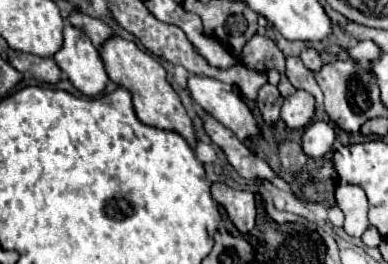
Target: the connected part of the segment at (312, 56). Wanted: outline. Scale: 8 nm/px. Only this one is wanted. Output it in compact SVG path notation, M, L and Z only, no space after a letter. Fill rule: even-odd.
M304 50L304 52L300 54L300 58L302 58L304 66L306 66L308 70L312 70L314 74L322 68L322 58L320 58L320 54L318 54L316 50Z

